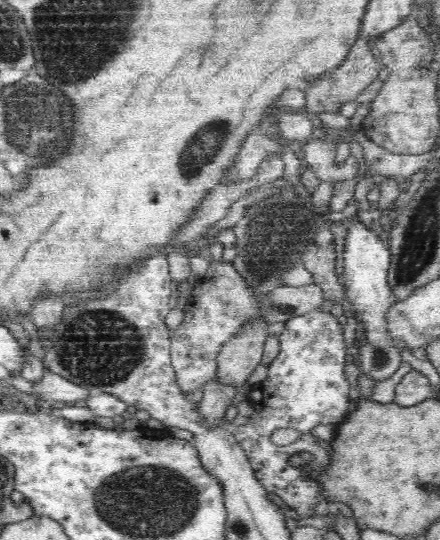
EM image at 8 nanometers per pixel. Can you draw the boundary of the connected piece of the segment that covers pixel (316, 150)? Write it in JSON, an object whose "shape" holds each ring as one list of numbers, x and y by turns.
{"shape":[[328,138,320,141,308,140,302,144,305,162,320,182,337,182,355,179,359,170,357,158,348,156,342,164,335,163,337,144]]}

